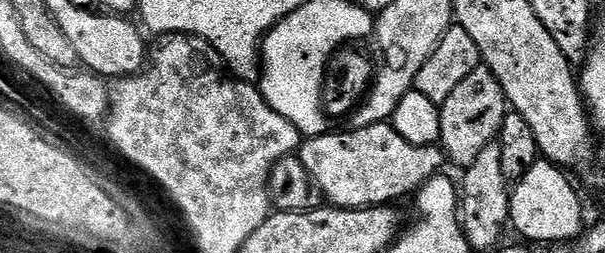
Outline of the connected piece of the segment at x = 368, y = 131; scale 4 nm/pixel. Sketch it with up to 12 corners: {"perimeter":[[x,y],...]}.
{"perimeter":[[392,122],[309,137],[334,207],[393,205],[446,166]]}

